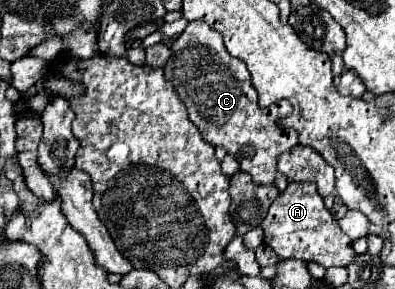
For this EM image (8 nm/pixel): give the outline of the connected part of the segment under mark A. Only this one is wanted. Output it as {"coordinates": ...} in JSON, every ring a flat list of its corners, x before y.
{"coordinates":[[290,184,284,194,280,194,264,222,264,244,270,246,278,258,296,258,296,260,314,260,324,268,330,266,348,266,356,252,352,248,352,240,342,232,338,220,326,210,322,196,318,196,314,184]]}

